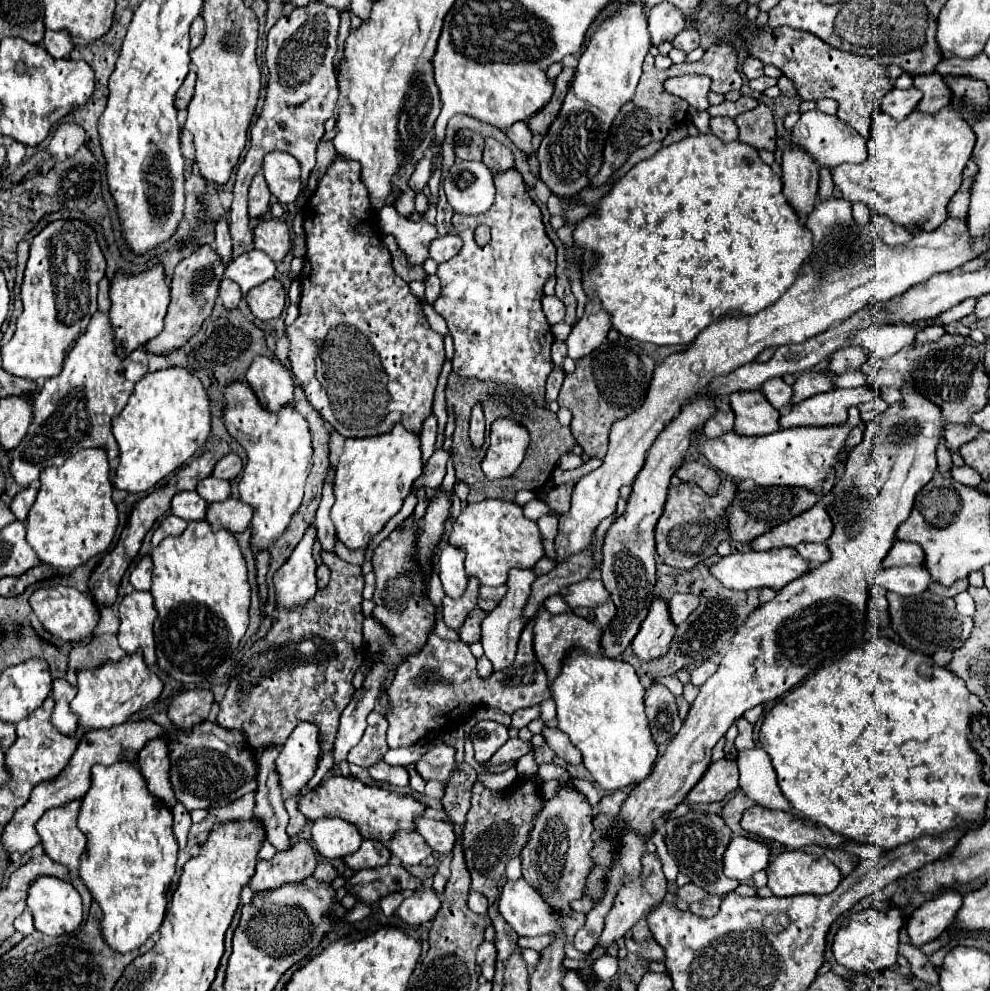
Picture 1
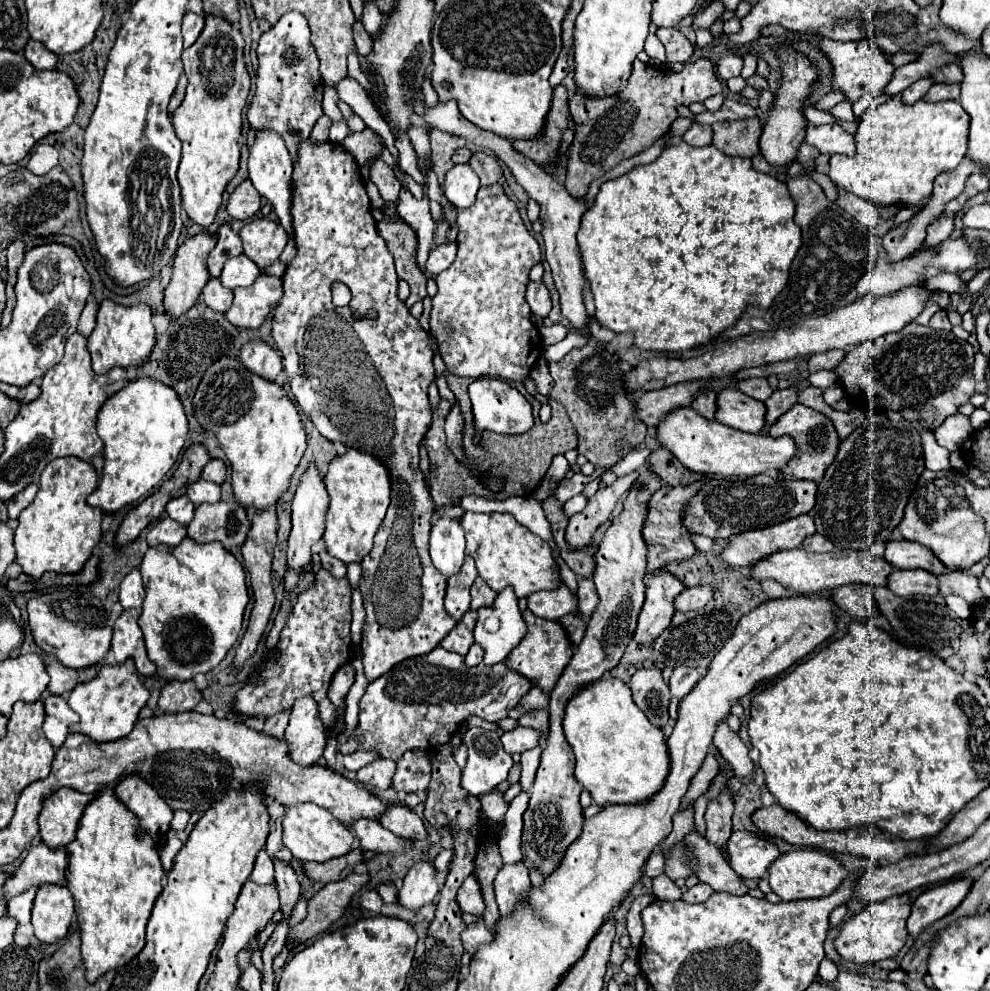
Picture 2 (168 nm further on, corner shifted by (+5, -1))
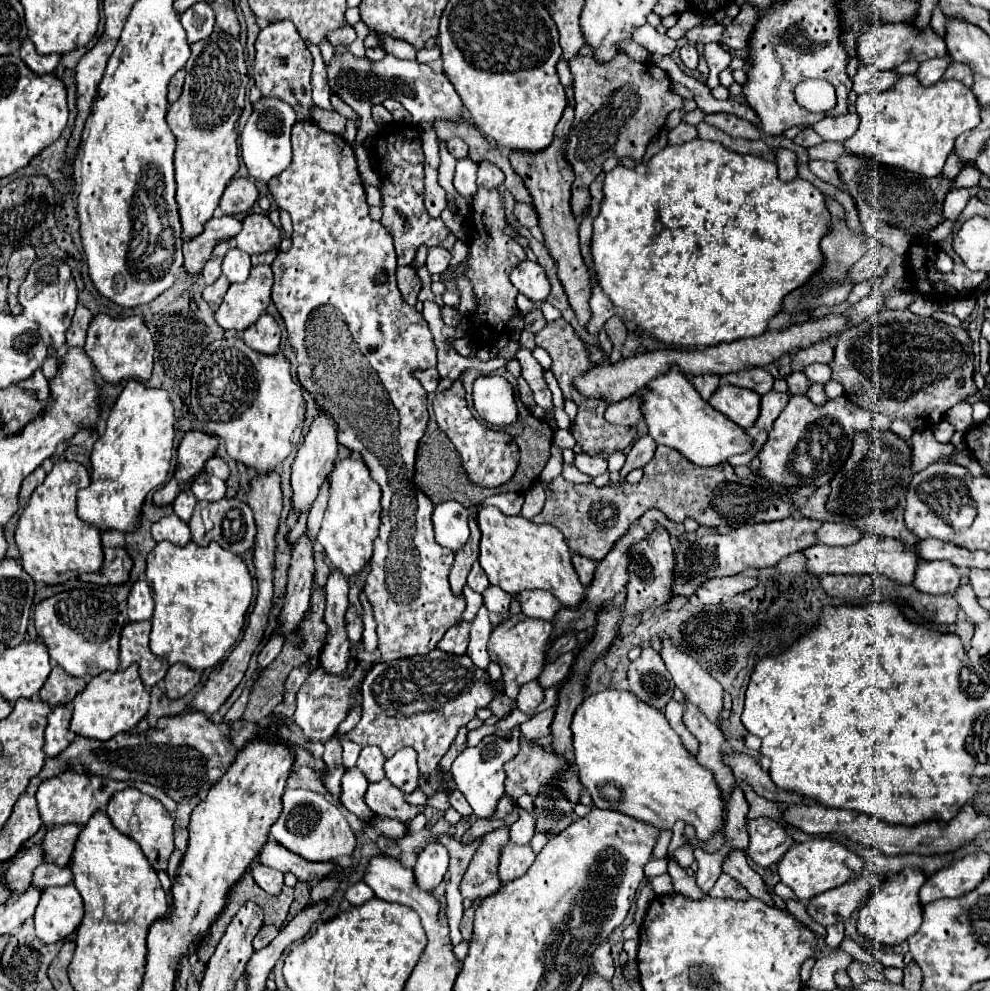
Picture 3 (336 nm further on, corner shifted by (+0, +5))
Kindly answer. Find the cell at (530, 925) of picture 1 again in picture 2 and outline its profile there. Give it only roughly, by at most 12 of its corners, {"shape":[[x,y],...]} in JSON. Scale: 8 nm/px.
{"shape":[[521,861],[503,865],[495,877],[499,913],[511,913],[527,891]]}

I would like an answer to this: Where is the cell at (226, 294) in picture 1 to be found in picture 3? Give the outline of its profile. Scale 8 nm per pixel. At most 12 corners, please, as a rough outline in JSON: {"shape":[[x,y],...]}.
{"shape":[[224,275],[204,289],[202,297],[212,309],[224,301],[230,283]]}

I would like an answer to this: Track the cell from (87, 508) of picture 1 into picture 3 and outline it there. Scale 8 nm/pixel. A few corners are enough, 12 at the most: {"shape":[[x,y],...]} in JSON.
{"shape":[[58,461],[16,525],[20,561],[56,585],[102,567],[76,513],[82,463]]}

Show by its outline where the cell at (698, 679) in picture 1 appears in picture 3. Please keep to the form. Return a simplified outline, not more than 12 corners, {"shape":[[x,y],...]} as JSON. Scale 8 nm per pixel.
{"shape":[[664,637],[662,659],[676,687],[718,729],[722,685]]}

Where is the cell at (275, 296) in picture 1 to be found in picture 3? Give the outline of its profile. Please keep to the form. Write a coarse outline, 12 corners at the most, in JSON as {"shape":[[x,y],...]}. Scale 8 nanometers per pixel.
{"shape":[[254,267],[230,285],[216,321],[248,329],[266,311],[274,273]]}

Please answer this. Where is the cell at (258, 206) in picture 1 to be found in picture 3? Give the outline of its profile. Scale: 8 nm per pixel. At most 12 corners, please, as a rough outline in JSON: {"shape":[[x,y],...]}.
{"shape":[[232,179],[220,199],[224,215],[252,209],[260,191],[250,179]]}

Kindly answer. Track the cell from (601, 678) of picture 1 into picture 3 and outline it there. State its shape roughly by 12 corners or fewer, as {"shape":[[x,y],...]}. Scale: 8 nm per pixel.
{"shape":[[586,697],[572,733],[596,807],[710,839],[724,803],[666,715]]}

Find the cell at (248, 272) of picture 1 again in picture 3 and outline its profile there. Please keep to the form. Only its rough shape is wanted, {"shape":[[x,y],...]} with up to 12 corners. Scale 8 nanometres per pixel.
{"shape":[[230,249],[222,273],[230,283],[244,283],[250,275],[250,255]]}

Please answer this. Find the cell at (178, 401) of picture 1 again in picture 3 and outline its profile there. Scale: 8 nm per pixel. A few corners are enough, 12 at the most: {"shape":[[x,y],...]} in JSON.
{"shape":[[130,379],[92,449],[78,517],[134,531],[168,477],[168,391]]}

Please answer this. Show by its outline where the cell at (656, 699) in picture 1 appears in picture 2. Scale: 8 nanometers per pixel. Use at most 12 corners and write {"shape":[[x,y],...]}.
{"shape":[[639,667],[629,687],[653,725],[669,721],[661,669]]}

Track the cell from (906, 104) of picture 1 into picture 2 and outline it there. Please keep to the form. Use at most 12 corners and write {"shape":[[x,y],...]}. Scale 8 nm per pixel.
{"shape":[[919,79],[901,93],[905,103],[915,103],[929,91],[933,79]]}

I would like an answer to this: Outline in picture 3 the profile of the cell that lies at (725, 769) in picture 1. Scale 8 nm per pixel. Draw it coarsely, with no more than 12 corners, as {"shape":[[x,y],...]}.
{"shape":[[668,857],[668,873],[676,893],[700,899],[694,877],[688,877],[674,857]]}

